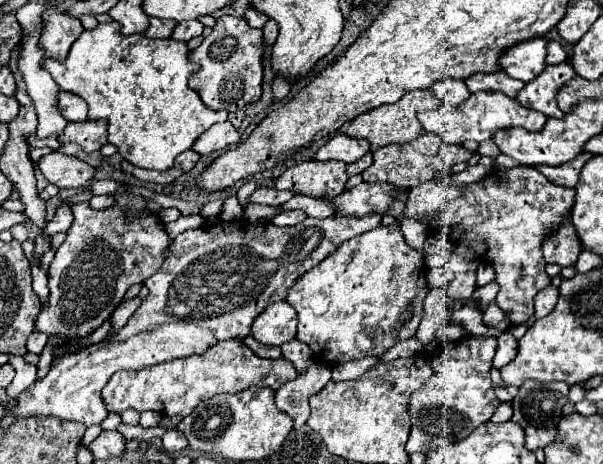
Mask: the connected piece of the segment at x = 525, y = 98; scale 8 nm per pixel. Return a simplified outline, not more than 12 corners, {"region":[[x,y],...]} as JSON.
{"region":[[568,61],[546,65],[516,95],[522,107],[560,119],[556,93],[576,77]]}

